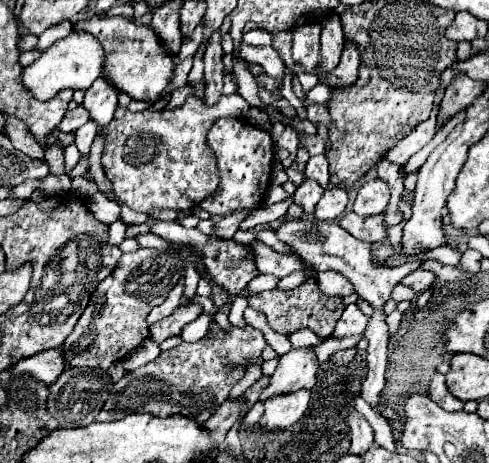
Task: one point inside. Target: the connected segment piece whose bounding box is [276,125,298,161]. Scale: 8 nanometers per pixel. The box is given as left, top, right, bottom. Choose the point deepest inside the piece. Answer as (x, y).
(289, 140)

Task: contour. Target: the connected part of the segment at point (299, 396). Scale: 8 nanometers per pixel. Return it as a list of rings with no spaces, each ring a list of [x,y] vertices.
[[[300,389],[296,393],[282,393],[280,397],[270,397],[264,405],[264,417],[260,419],[258,427],[264,431],[282,431],[294,425],[310,403],[310,389]]]

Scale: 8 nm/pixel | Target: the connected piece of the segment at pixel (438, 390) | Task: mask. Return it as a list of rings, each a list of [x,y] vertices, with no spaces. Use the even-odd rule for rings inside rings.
[[[438,371],[432,375],[430,379],[430,385],[428,385],[428,395],[432,401],[436,401],[442,409],[446,411],[462,411],[464,407],[464,401],[460,401],[458,397],[454,397],[448,387],[446,387],[446,381],[444,381],[444,375],[440,375]]]

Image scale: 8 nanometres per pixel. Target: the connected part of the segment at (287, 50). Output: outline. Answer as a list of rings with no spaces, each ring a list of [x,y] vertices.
[[[292,31],[271,32],[273,35],[272,47],[279,53],[286,68],[292,72],[292,78],[295,77],[294,66],[295,62],[292,58]]]

